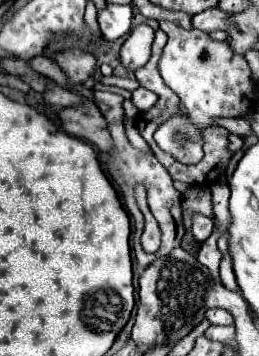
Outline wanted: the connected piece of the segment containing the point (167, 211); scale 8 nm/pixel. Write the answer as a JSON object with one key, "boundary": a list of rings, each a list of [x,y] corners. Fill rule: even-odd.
{"boundary":[[[112,134],[112,138],[114,138],[114,152],[108,156],[108,162],[106,162],[106,166],[108,166],[108,172],[110,172],[110,176],[114,178],[114,182],[118,184],[118,188],[120,188],[120,192],[122,192],[122,198],[124,198],[124,206],[126,206],[126,210],[128,210],[128,214],[130,214],[130,220],[132,220],[132,226],[134,226],[134,254],[136,254],[136,260],[138,260],[138,270],[142,272],[146,266],[150,266],[154,260],[158,260],[158,258],[162,258],[162,256],[168,256],[174,248],[178,248],[180,244],[182,244],[182,238],[184,238],[184,226],[176,226],[176,212],[174,212],[174,206],[180,206],[180,202],[182,202],[182,194],[172,186],[172,178],[170,178],[170,174],[166,172],[166,168],[158,162],[158,158],[152,154],[152,152],[142,152],[142,150],[136,150],[130,142],[128,142],[128,138],[126,138],[126,134]],[[136,184],[144,184],[146,188],[148,188],[148,206],[150,206],[150,210],[152,210],[152,214],[154,214],[154,218],[158,220],[158,224],[160,224],[160,230],[162,230],[162,246],[160,246],[160,250],[156,252],[156,254],[146,254],[144,250],[142,250],[142,246],[140,246],[140,234],[142,234],[142,230],[144,230],[144,226],[142,226],[142,222],[144,222],[144,218],[142,218],[142,212],[138,210],[138,206],[136,206],[136,198],[134,198],[134,186]]]}

